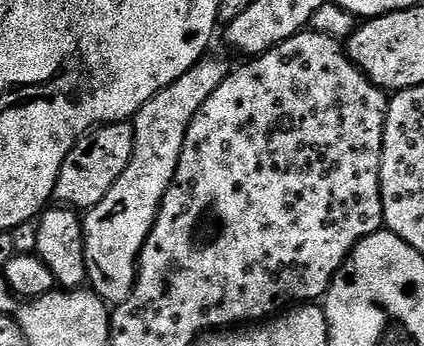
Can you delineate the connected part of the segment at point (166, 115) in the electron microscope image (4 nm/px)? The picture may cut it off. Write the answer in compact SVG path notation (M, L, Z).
M213 55L207 56L197 65L192 66L184 75L180 75L180 79L172 82L167 89L158 92L132 118L134 127L132 159L128 163L124 175L120 175L120 179L116 179L112 191L108 191L108 195L104 199L100 199L96 208L89 210L84 217L88 277L92 282L93 292L111 306L116 307L121 301L128 300L132 295L134 282L138 279L138 257L142 254L144 243L150 237L154 222L158 219L158 209L162 206L164 195L168 191L176 167L180 163L180 155L184 147L184 139L188 135L188 127L192 123L196 111L200 111L200 107L204 107L208 95L212 95L212 91L216 91L216 87L220 87L220 83L224 83L227 76L228 68L226 69L225 63Z

